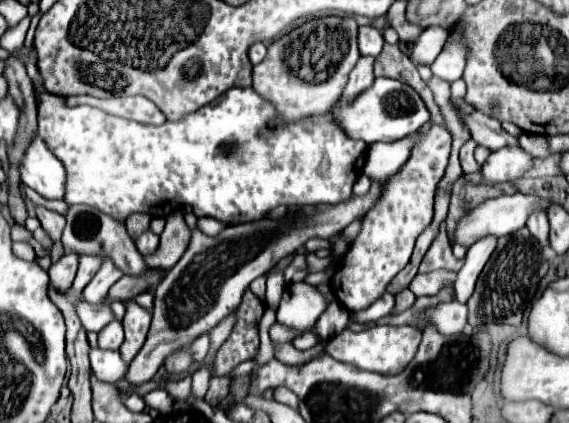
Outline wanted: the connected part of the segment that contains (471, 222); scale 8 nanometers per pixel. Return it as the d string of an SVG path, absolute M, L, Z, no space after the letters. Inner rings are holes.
M516 192L512 196L498 196L498 198L490 198L488 202L480 202L480 206L476 206L476 210L470 210L468 214L464 214L464 218L460 220L460 226L456 226L456 234L452 236L452 244L462 244L462 246L472 246L476 240L488 236L488 234L494 234L494 236L506 236L506 234L512 234L520 228L526 226L526 220L528 220L528 214L532 212L534 206L542 206L542 208L548 208L550 202L548 200L542 200L534 194L522 194L522 192Z

